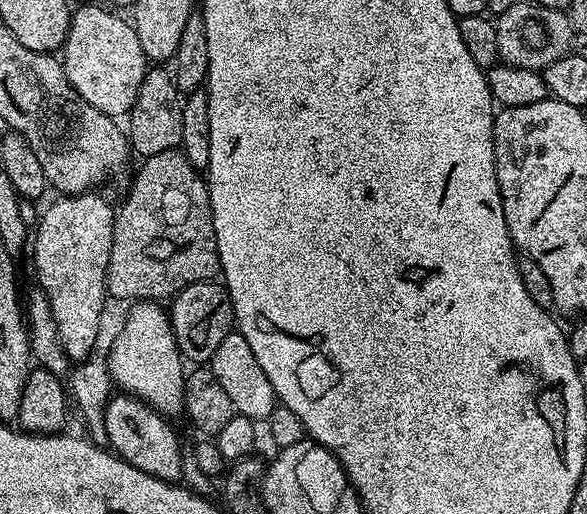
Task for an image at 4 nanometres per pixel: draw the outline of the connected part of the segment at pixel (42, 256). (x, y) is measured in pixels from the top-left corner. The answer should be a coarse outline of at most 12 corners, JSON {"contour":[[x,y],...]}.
{"contour":[[59,196],[32,237],[62,350],[95,352],[116,209]]}

